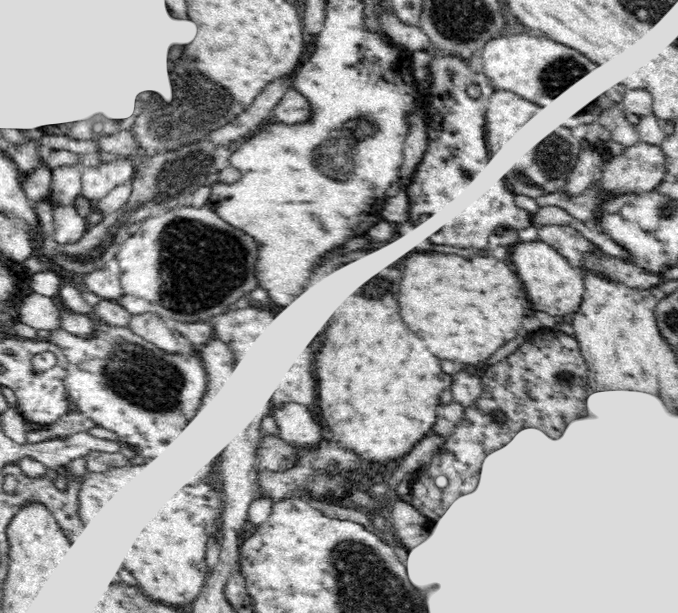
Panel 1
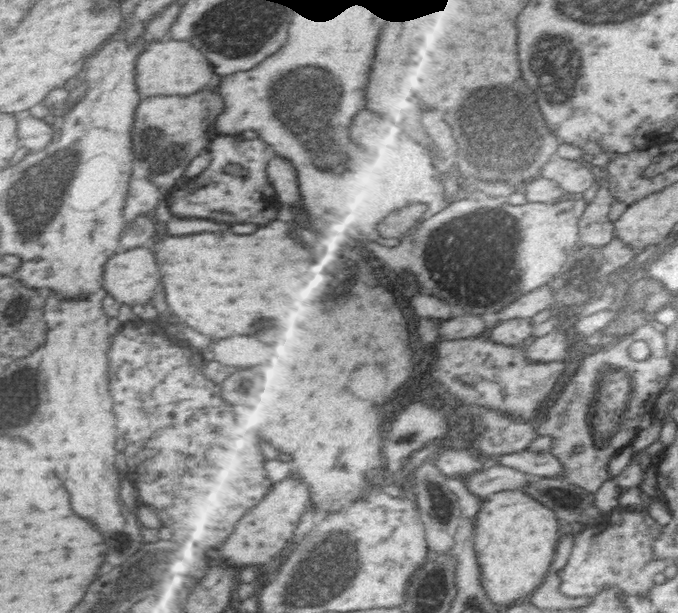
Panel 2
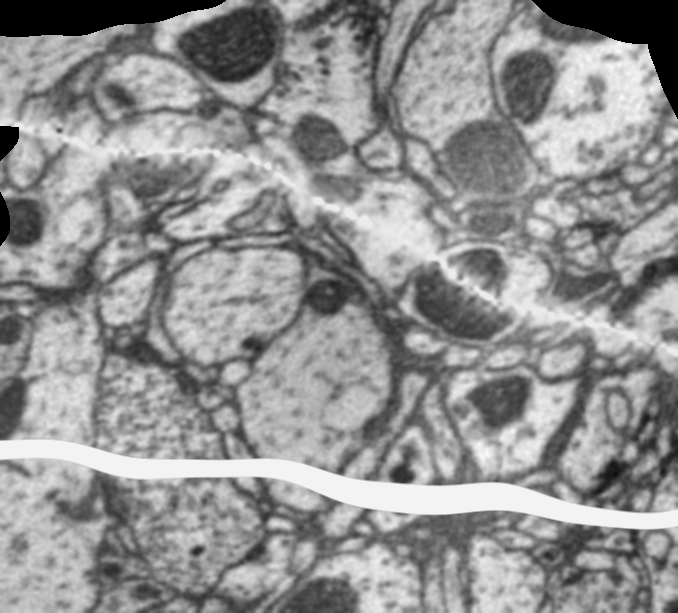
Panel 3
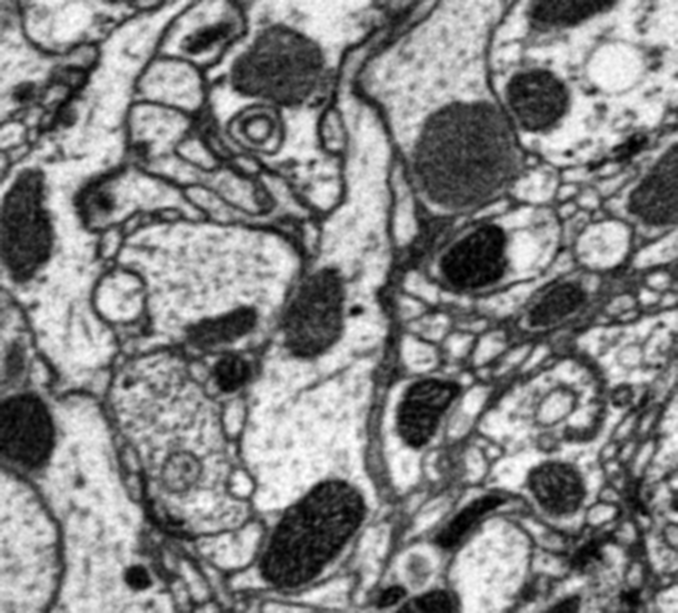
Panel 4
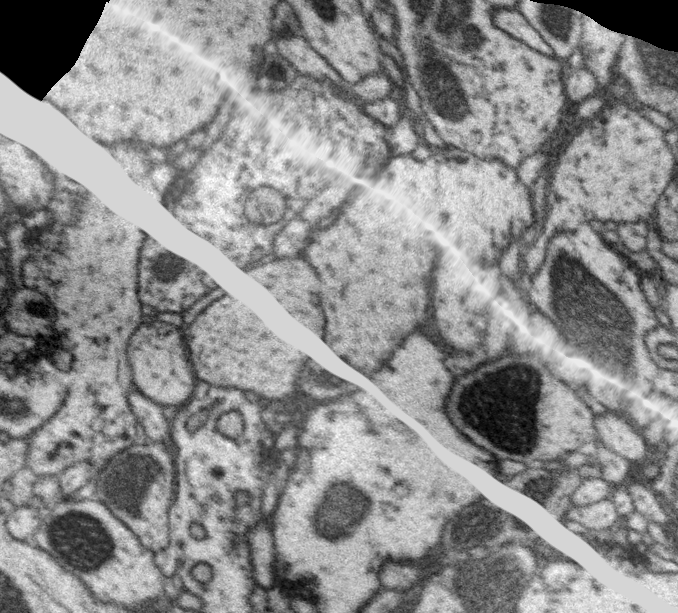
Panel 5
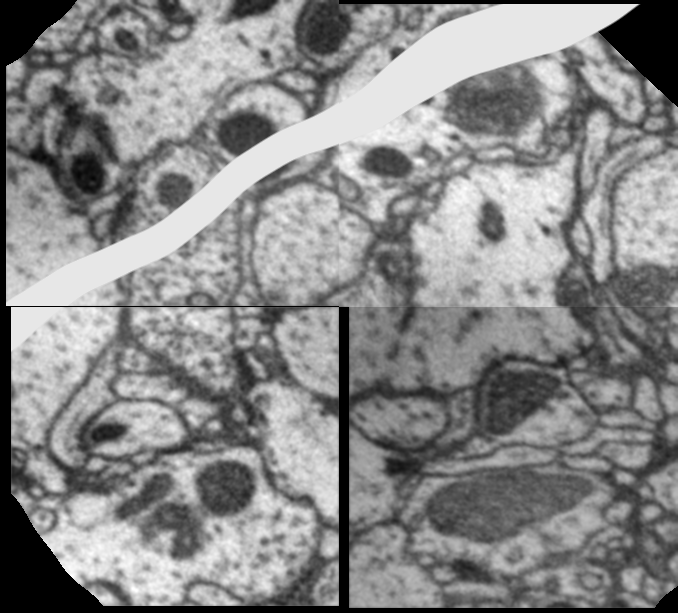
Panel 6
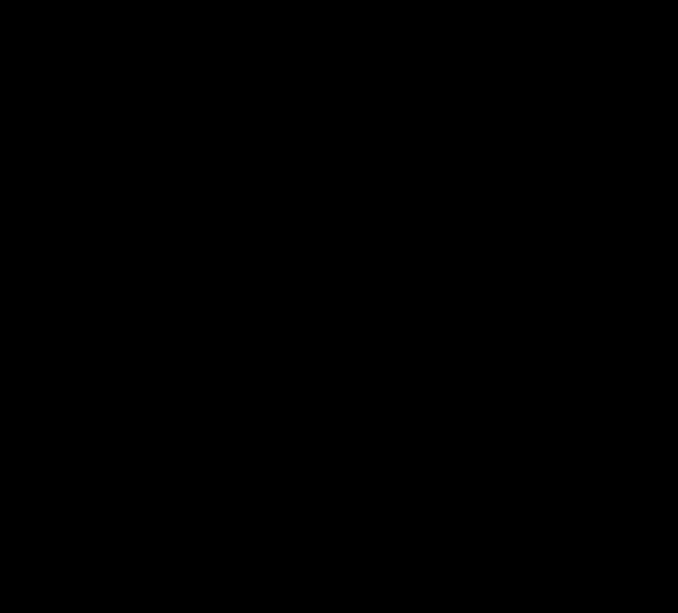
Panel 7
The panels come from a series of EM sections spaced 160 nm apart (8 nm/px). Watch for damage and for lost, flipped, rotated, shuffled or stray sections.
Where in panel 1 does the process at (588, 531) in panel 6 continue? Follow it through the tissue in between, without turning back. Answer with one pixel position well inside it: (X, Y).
(127, 387)

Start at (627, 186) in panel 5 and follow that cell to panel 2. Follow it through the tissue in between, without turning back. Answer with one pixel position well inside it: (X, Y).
(518, 537)

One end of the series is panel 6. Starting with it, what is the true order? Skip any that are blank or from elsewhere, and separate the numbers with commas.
6, 5, 1, 3, 2, 4

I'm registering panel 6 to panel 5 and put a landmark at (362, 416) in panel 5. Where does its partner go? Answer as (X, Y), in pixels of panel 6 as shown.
(432, 280)

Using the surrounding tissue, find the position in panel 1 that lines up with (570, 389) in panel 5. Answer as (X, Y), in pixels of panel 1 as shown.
(132, 298)

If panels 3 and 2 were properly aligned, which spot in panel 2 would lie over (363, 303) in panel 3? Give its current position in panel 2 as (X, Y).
(372, 271)

